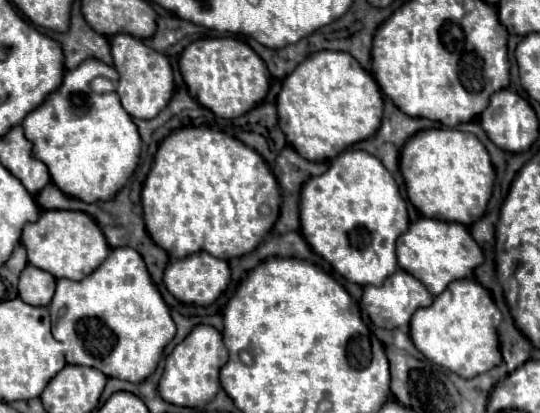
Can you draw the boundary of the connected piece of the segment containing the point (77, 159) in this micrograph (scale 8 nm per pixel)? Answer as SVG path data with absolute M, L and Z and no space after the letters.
M88 59L72 71L66 71L62 85L50 93L44 103L30 111L22 121L26 137L34 143L34 157L46 163L54 185L58 185L66 195L78 197L86 203L94 203L98 199L110 199L118 189L124 187L128 177L134 173L138 157L140 157L140 135L132 121L132 117L122 109L116 93L96 93L90 83L96 77L106 77L110 81L118 81L118 73L114 67L104 65L98 59Z

